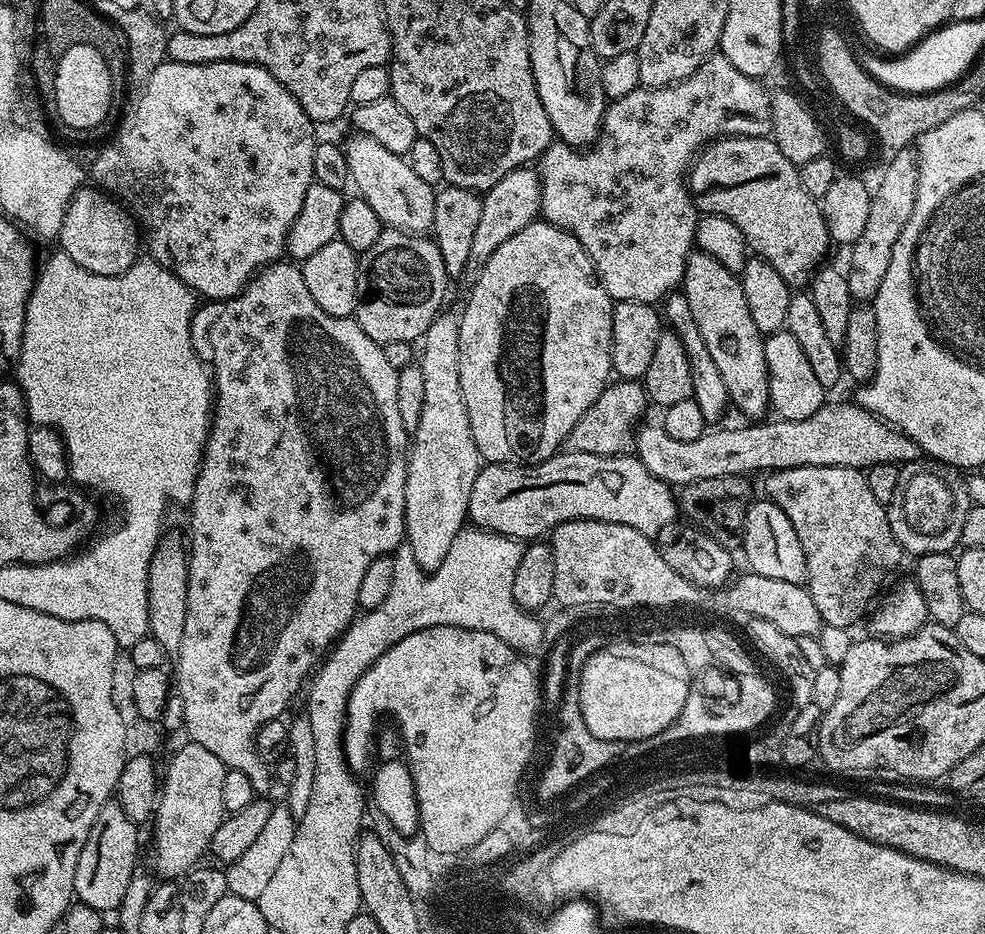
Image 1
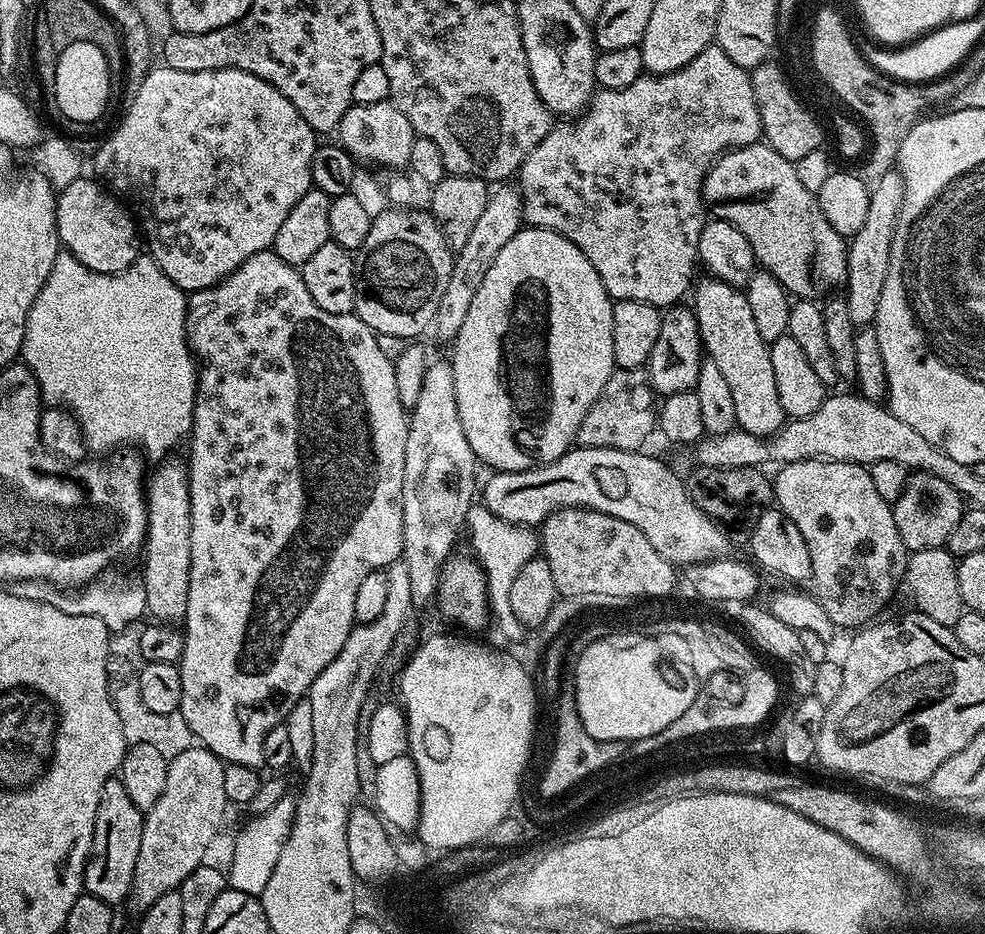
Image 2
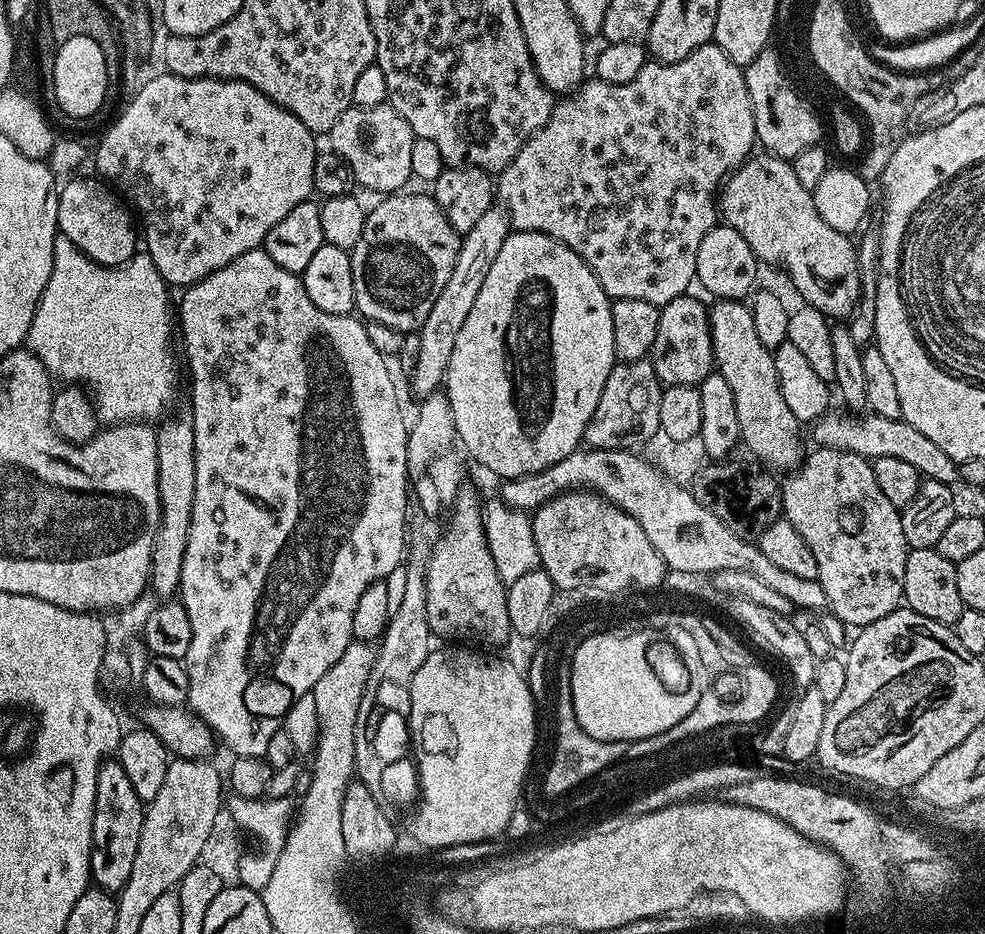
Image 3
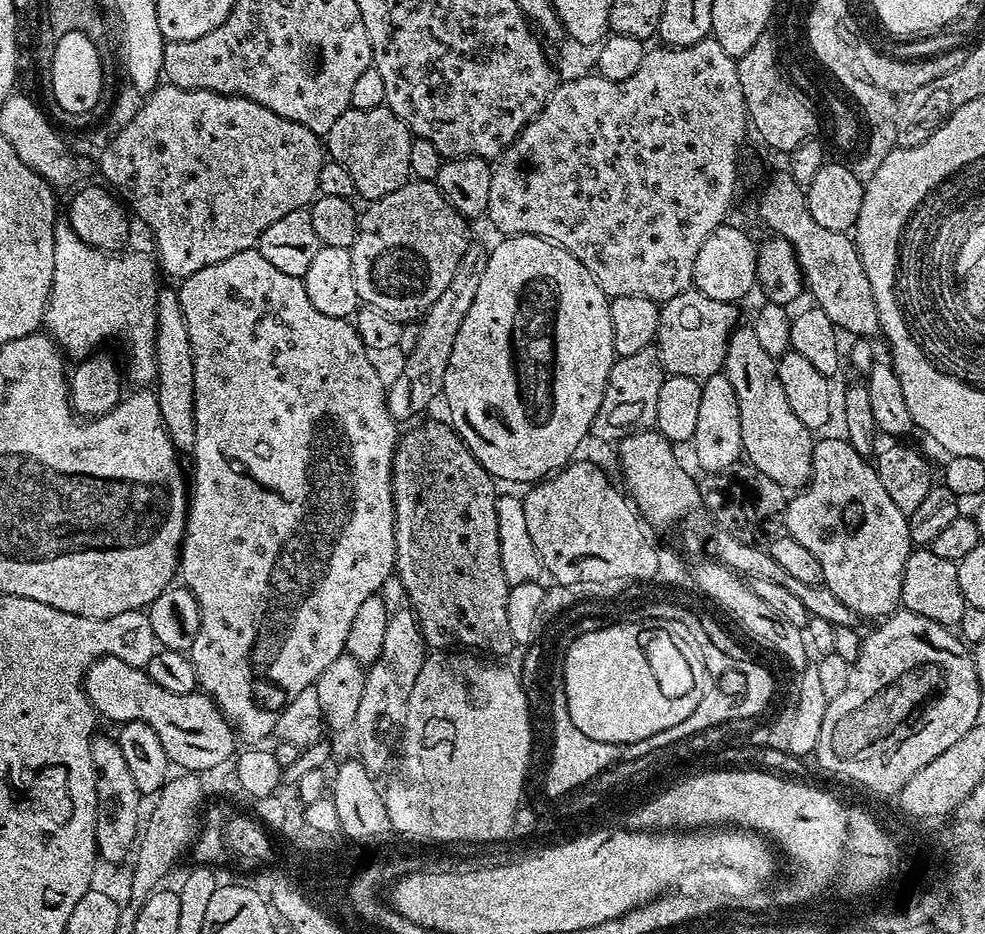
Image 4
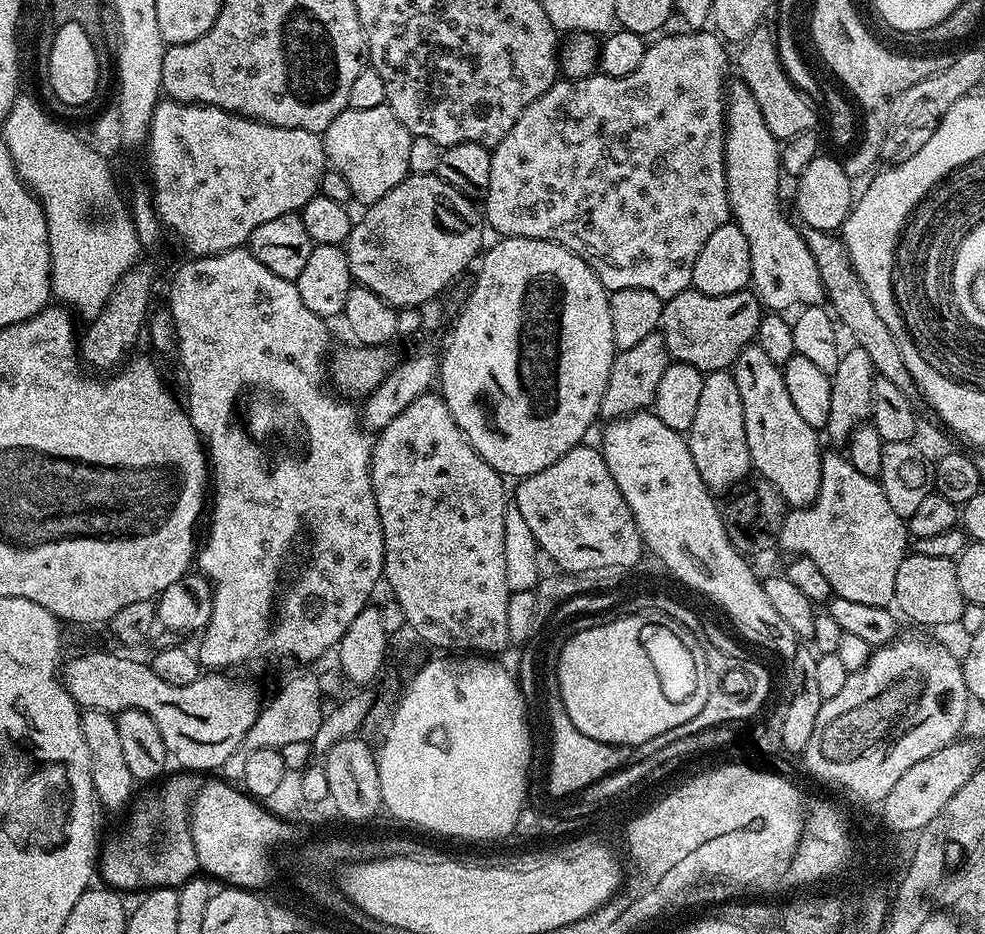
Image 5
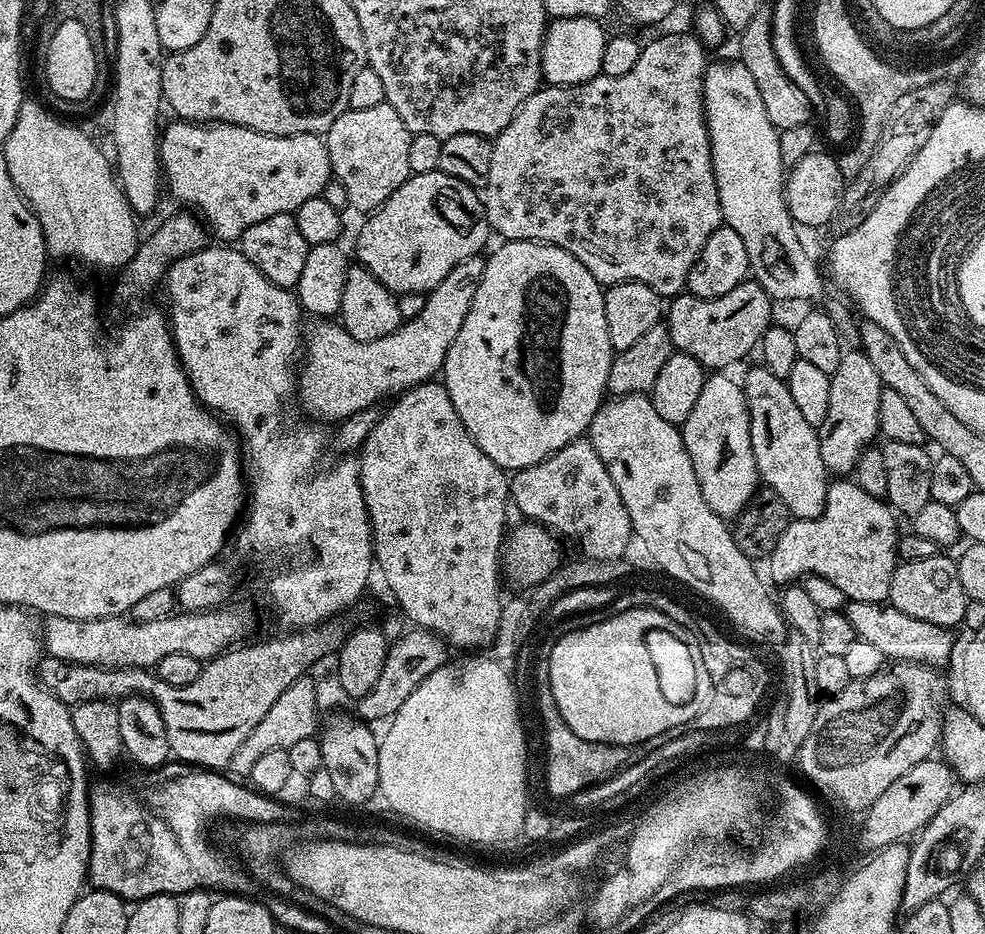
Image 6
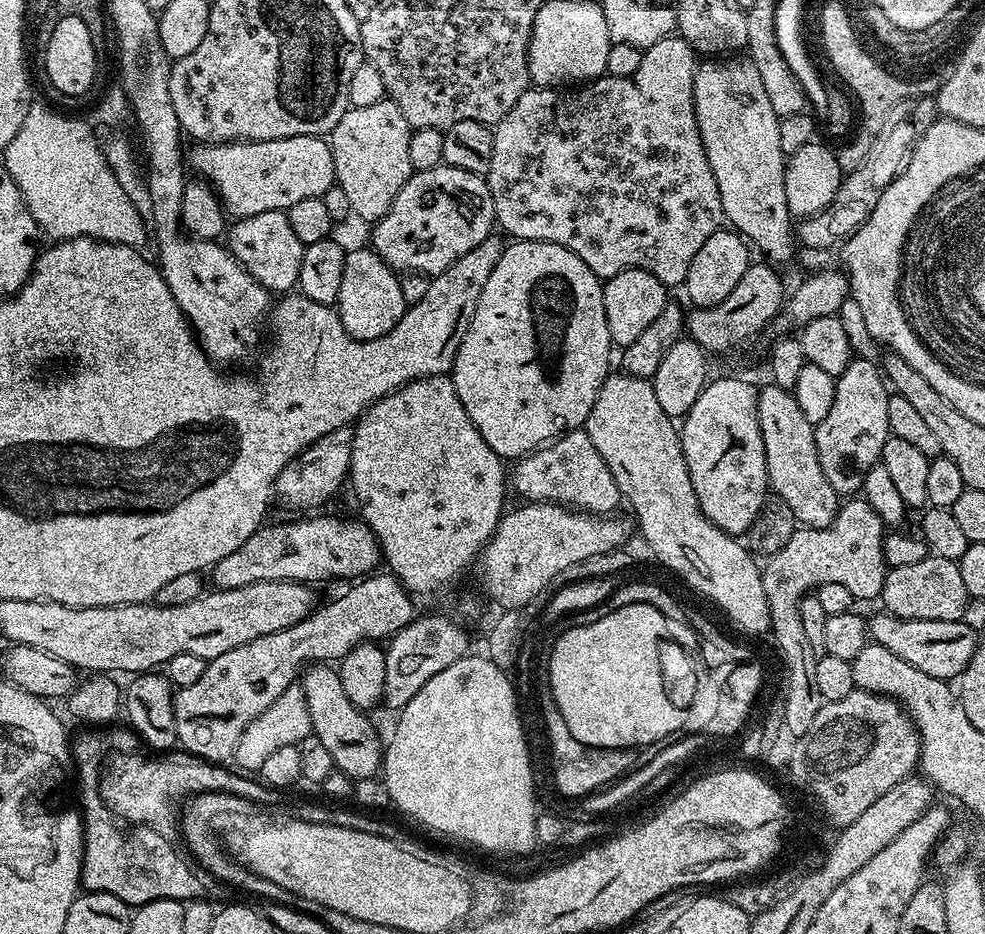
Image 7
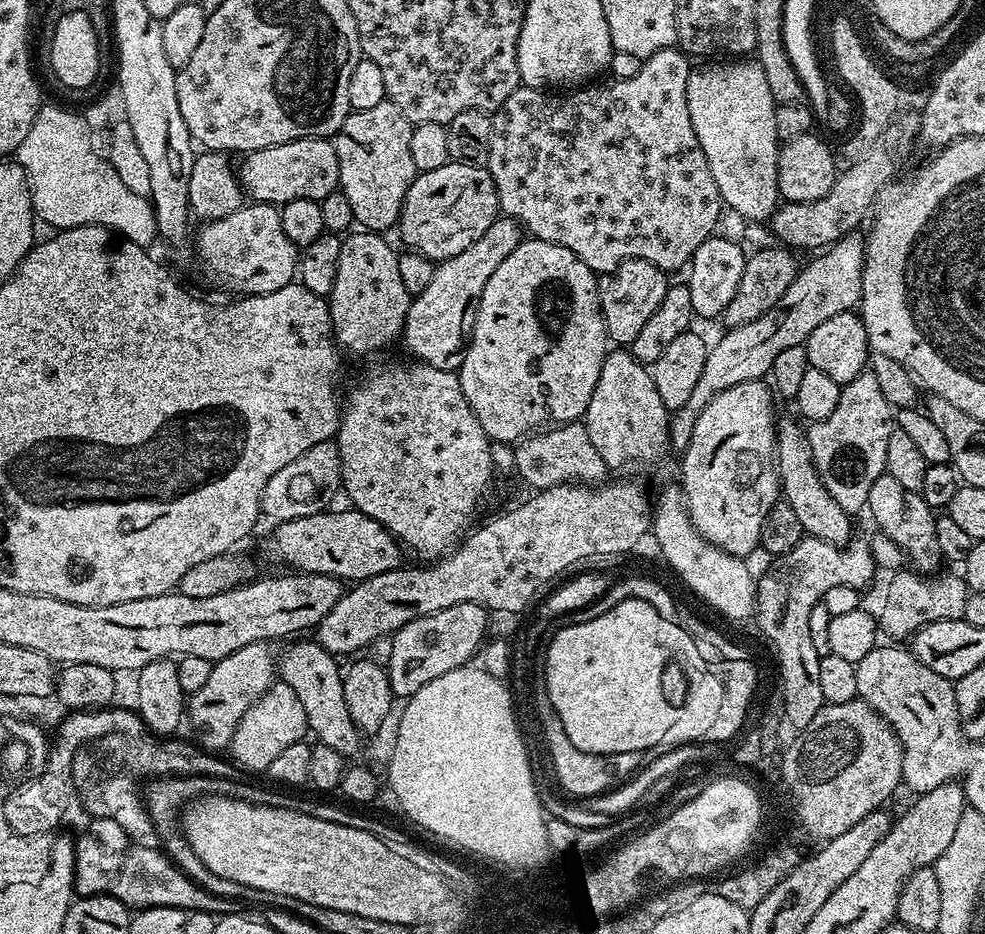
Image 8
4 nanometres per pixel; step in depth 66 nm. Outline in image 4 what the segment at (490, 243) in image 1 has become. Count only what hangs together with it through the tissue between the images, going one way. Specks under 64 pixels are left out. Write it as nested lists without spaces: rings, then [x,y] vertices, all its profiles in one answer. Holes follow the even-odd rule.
[[[476,244],[469,245],[462,262],[458,264],[450,283],[432,307],[424,313],[418,334],[418,340],[411,348],[396,380],[387,387],[387,409],[397,423],[403,424],[416,412],[422,411],[443,393],[446,366],[449,365],[450,353],[454,348],[454,339],[461,329],[462,319],[470,310],[478,285],[485,270],[487,255],[485,249]]]

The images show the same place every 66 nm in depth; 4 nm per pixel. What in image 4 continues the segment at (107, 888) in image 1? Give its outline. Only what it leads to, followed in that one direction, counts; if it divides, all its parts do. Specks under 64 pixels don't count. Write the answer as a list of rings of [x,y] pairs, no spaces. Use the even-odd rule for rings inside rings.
[[[111,735],[92,737],[90,762],[96,771],[96,851],[103,863],[120,864],[127,856],[129,859],[142,832],[142,793],[134,786],[126,758]]]

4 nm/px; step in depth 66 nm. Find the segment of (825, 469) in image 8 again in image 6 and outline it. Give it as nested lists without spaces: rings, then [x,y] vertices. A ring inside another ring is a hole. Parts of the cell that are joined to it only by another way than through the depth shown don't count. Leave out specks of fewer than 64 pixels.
[[[862,350],[845,351],[838,362],[838,370],[830,375],[830,407],[826,418],[818,425],[822,462],[832,474],[848,474],[853,471],[858,458],[877,439],[878,402],[882,398],[884,384],[874,371],[870,358]]]

